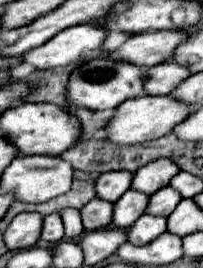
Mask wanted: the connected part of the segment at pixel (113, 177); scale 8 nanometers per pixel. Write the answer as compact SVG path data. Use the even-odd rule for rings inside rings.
M104 172L96 178L96 196L108 202L116 202L132 184L130 172Z

